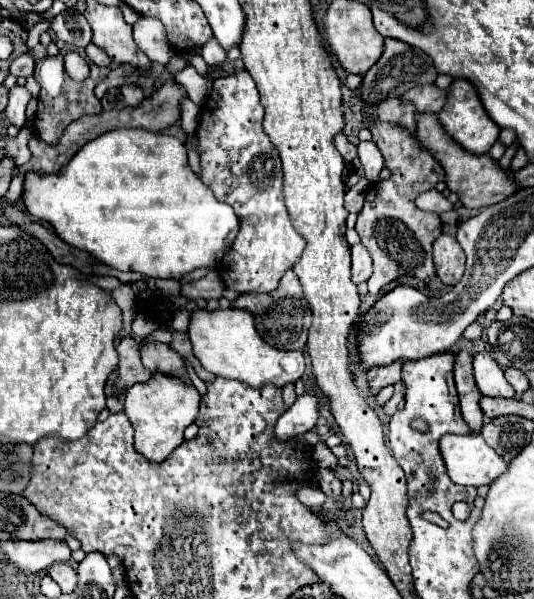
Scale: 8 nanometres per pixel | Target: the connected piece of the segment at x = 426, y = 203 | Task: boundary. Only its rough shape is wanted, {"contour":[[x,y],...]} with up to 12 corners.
{"contour":[[437,190],[419,194],[415,204],[421,210],[447,212],[453,204]]}

